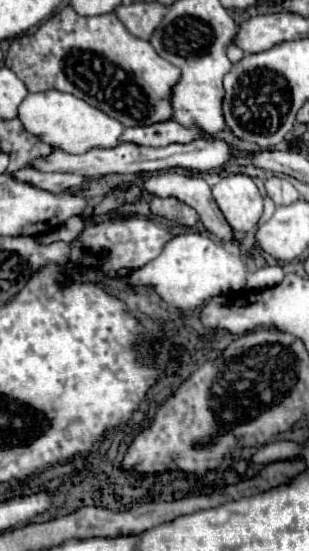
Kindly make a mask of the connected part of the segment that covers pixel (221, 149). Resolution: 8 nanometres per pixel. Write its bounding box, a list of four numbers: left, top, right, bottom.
[31,138,231,176]

